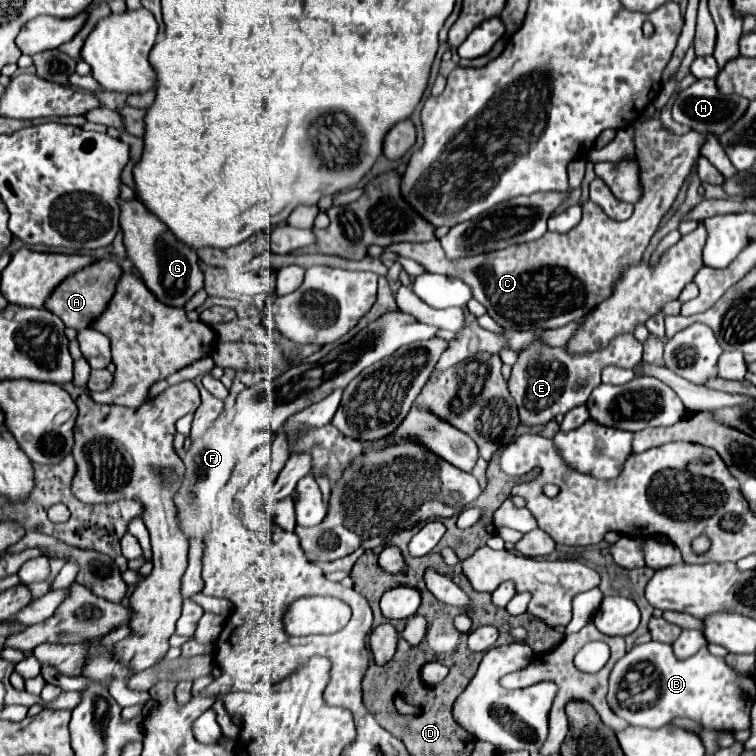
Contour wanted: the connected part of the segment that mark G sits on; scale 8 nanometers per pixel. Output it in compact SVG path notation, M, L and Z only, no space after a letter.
M118 198L118 204L120 204L120 226L124 230L124 244L128 250L128 258L134 262L146 288L160 302L172 308L184 308L184 302L188 302L204 286L204 274L198 268L196 252L178 242L166 230L166 226L156 216L152 216L144 208L144 204L138 202L136 198L132 200Z

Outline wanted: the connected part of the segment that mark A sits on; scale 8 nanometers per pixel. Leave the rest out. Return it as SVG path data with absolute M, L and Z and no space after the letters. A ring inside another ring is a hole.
M98 260L88 268L82 268L80 272L74 272L72 276L68 276L68 280L64 280L64 284L58 284L52 292L52 296L48 296L44 308L48 308L50 312L54 312L56 316L60 316L60 320L74 330L82 330L88 328L96 316L100 316L106 308L106 304L110 302L110 296L114 292L116 286L116 278L122 274L120 266L112 260Z

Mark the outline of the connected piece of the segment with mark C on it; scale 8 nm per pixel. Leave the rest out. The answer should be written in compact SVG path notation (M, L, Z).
M658 118L636 122L634 128L644 196L636 202L634 214L624 222L608 218L598 204L588 200L582 204L582 224L578 222L566 234L546 232L538 240L514 244L488 254L448 260L438 240L418 244L402 242L392 244L386 250L416 260L428 272L464 280L472 288L472 298L482 302L488 314L506 330L548 330L580 320L612 294L612 288L626 268L636 266L642 260L660 220L672 208L684 178L700 156L700 146L706 136L698 132L688 132L684 136L672 134Z

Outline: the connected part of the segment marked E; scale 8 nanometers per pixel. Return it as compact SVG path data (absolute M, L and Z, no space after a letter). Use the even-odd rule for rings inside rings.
M620 334L606 348L586 354L570 354L566 346L554 348L536 340L536 344L528 344L528 348L520 350L516 364L512 366L508 390L518 404L520 422L528 426L538 426L554 420L558 414L566 414L568 410L584 404L590 392L600 384L600 372L604 366L614 364L630 370L640 360L642 344L636 342L632 334Z

